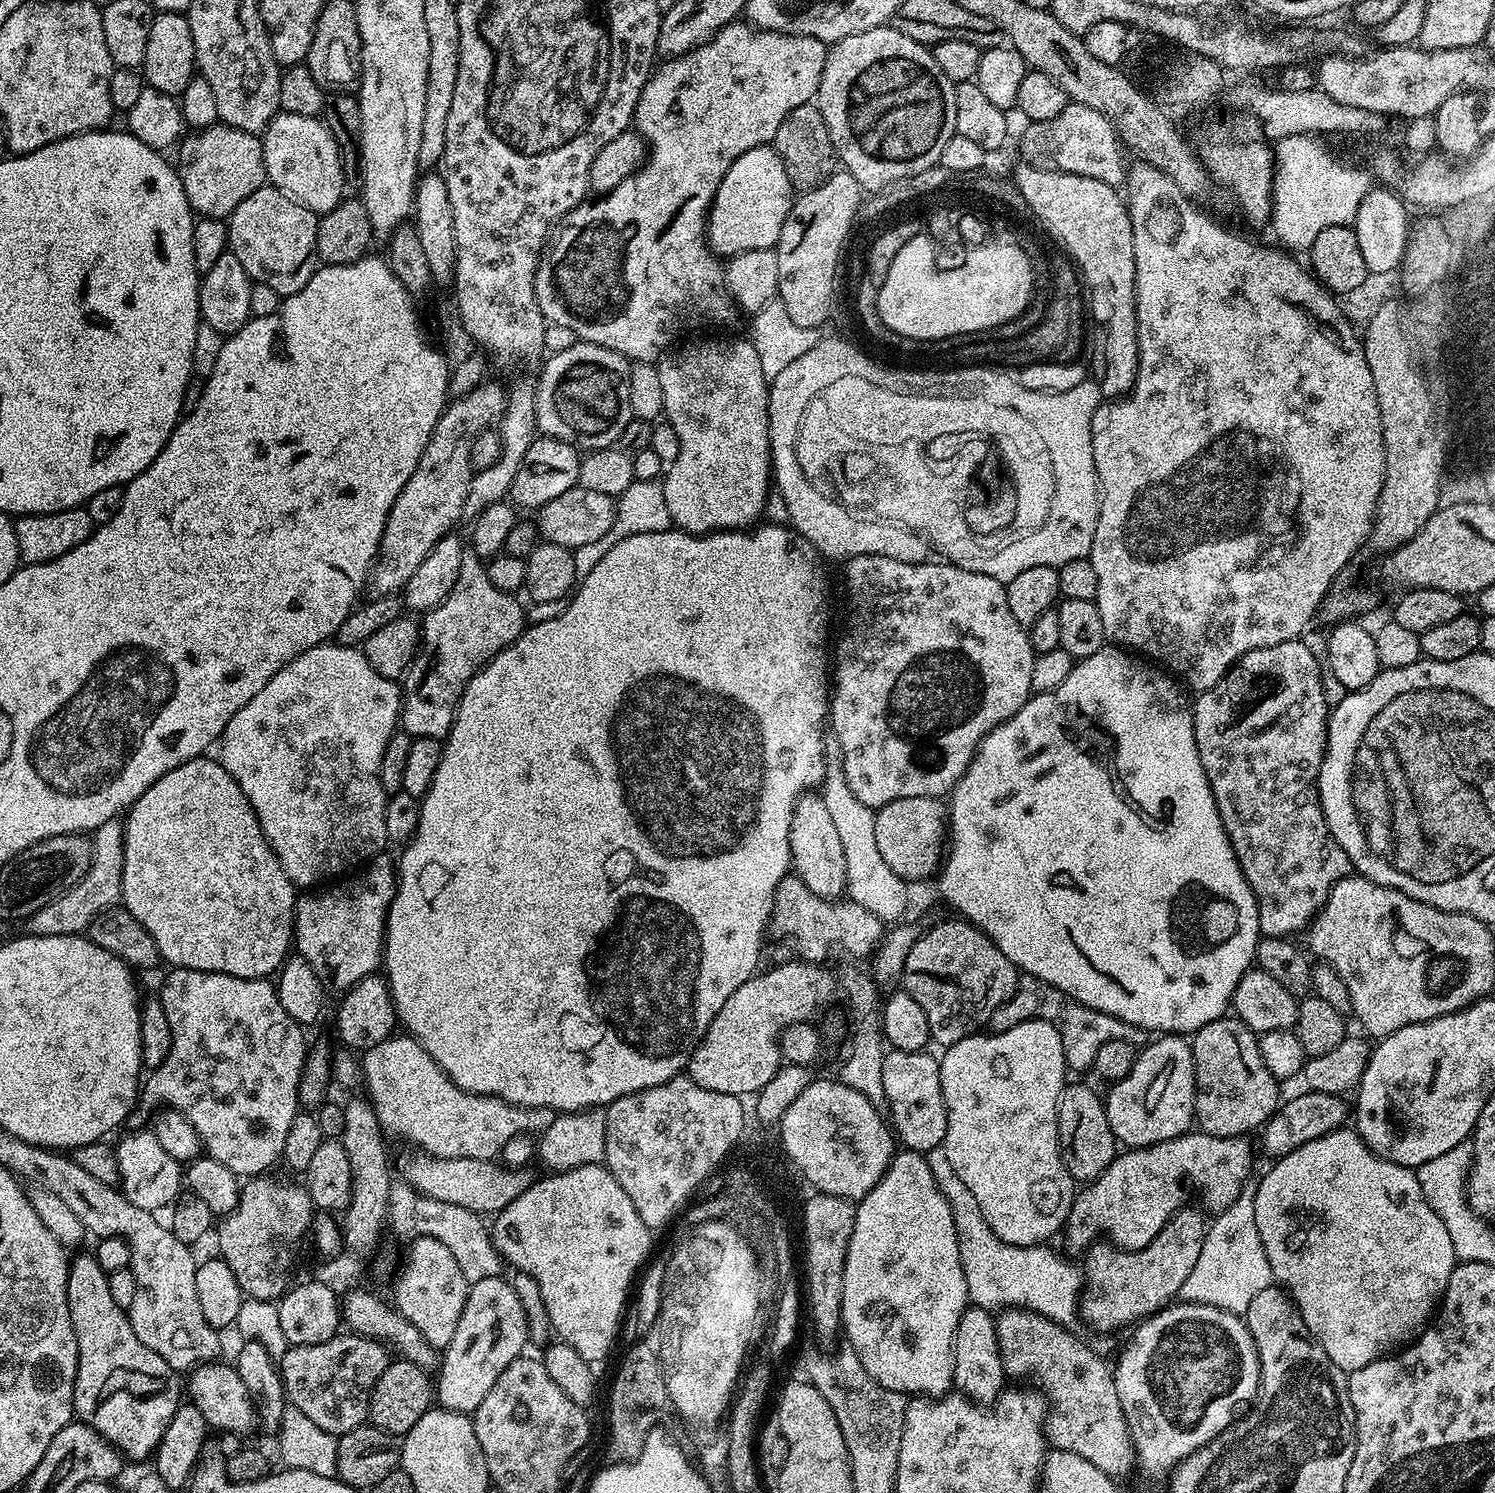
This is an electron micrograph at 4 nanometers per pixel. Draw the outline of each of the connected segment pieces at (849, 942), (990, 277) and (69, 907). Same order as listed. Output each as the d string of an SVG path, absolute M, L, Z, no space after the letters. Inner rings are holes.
M794 874L785 876L775 890L769 935L796 940L797 955L808 963L821 963L842 950L856 958L867 959L883 939L884 922L864 906L847 898L824 900Z
M910 238L902 250L898 250L890 274L879 285L877 310L889 332L904 336L905 340L937 342L952 337L959 338L971 332L984 332L999 324L1010 322L1023 314L1034 297L1034 275L1028 256L1020 248L980 248L960 272L948 272L948 276L936 276L932 272L932 256L926 251L925 240Z
M119 819L111 820L110 822L102 822L102 826L97 828L94 835L91 837L92 842L92 865L90 866L90 870L78 883L76 883L73 888L70 890L66 890L61 896L58 898L54 898L50 902L46 902L46 906L42 906L42 910L38 910L35 912L33 916L29 916L26 921L26 932L27 935L30 936L79 936L83 933L95 918L98 913L107 910L108 908L115 905L117 901L121 899L120 891L122 890L122 870L124 869L124 826L123 823Z

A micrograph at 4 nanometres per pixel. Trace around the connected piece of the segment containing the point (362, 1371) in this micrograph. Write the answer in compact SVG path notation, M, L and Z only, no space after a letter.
M338 1334L321 1344L314 1346L302 1346L297 1344L289 1347L283 1356L279 1357L278 1369L281 1381L284 1383L284 1395L287 1403L293 1404L314 1426L318 1426L323 1432L337 1438L346 1435L350 1430L361 1427L368 1420L368 1403L370 1394L374 1390L374 1382L386 1370L390 1363L390 1352L381 1341L369 1340L367 1336L355 1334Z

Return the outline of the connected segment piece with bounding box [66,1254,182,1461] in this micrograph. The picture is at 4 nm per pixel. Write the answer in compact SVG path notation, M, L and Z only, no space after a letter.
M95 1255L80 1256L69 1263L66 1298L78 1346L78 1370L72 1399L75 1419L102 1434L129 1461L144 1460L147 1456L149 1459L162 1442L162 1434L166 1434L166 1426L170 1426L174 1410L182 1403L182 1384L176 1381L179 1380L177 1373L172 1371L172 1367L162 1357L154 1354L150 1346L142 1346L142 1342L138 1342L138 1334L134 1334L130 1326L127 1311L118 1306L118 1302L114 1302L110 1294L108 1273L102 1270Z

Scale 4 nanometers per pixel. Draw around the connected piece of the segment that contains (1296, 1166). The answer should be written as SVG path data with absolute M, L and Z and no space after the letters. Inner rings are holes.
M1348 1126L1335 1128L1322 1138L1314 1138L1314 1142L1298 1146L1298 1150L1279 1157L1273 1164L1276 1165L1268 1173L1260 1176L1258 1194L1254 1198L1254 1222L1258 1226L1258 1234L1262 1234L1262 1246L1272 1267L1272 1275L1296 1303L1296 1309L1308 1327L1308 1335L1320 1343L1325 1354L1346 1374L1362 1370L1362 1366L1415 1340L1429 1323L1450 1282L1450 1274L1458 1263L1452 1232L1447 1222L1440 1217L1443 1215L1432 1208L1428 1197L1422 1194L1422 1186L1418 1186L1415 1171L1374 1154L1364 1145L1358 1133Z

